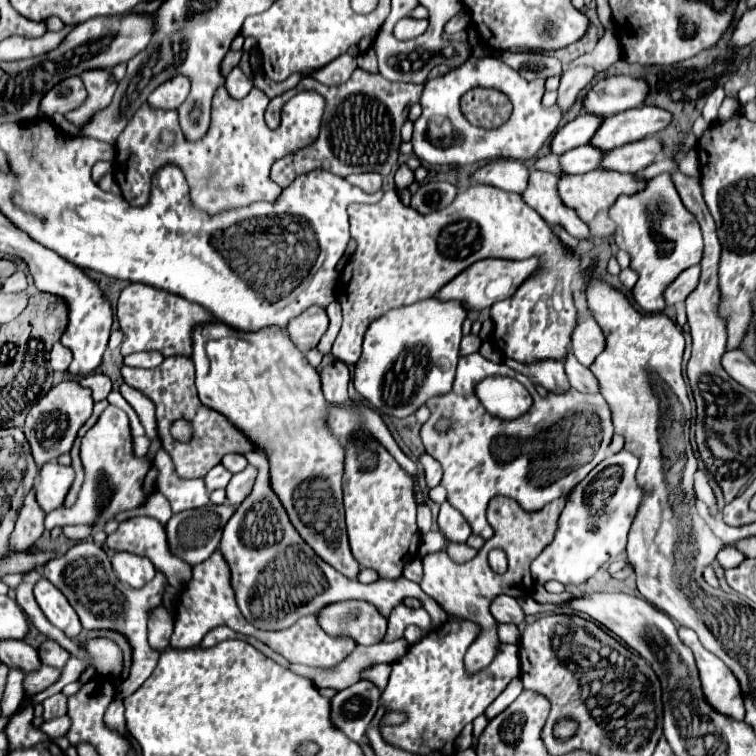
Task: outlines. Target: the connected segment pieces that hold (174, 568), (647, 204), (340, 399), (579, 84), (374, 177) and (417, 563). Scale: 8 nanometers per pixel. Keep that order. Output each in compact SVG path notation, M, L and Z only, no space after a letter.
M133 517L133 519L127 519L127 521L119 523L117 531L107 537L107 547L113 549L113 551L129 551L129 553L135 553L135 555L149 557L153 561L153 565L161 573L165 573L167 579L169 579L169 583L173 587L177 587L177 589L185 587L187 581L191 579L191 567L169 553L169 549L167 549L167 537L165 537L165 527L159 521L151 519L151 517Z
M667 173L649 179L643 193L619 197L609 209L609 217L617 225L613 235L615 245L629 253L629 267L639 275L633 287L635 303L647 313L661 313L665 309L665 289L679 277L679 273L701 261L703 239L699 223L679 201Z
M331 363L327 367L323 367L321 371L321 387L325 393L325 399L329 403L341 405L345 401L349 401L347 395L347 385L349 385L349 369L345 363Z
M577 67L577 69L563 73L561 85L557 89L557 93L559 93L557 105L563 113L567 113L571 109L571 105L575 103L579 93L591 83L593 77L595 77L595 71L591 67Z
M359 173L359 175L347 177L347 181L357 185L357 187L361 187L367 193L375 193L375 191L381 189L381 177L379 177L379 173Z
M415 557L413 561L409 561L405 567L403 567L403 577L413 581L413 583L421 583L421 577L423 577L423 567L421 567L421 559Z

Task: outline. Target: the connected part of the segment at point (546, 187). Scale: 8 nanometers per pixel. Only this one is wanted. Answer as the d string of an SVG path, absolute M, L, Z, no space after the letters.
M531 169L531 185L527 187L527 193L523 193L523 201L539 211L539 215L551 225L551 227L563 227L571 237L585 241L589 239L589 227L579 219L573 207L565 205L557 191L559 179L547 171Z

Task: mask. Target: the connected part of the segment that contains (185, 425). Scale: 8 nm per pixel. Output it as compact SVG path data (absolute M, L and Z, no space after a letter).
M185 419L175 421L171 426L170 432L175 439L181 442L191 441L191 437L193 437L191 423L185 421Z

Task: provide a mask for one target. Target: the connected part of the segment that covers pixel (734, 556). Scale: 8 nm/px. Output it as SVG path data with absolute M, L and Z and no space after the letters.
M733 547L721 549L721 551L717 553L717 557L715 557L715 561L717 561L721 567L725 567L725 569L739 565L743 559L745 559L745 557L743 557L743 553L739 553L739 551L737 551L737 549L733 549Z

